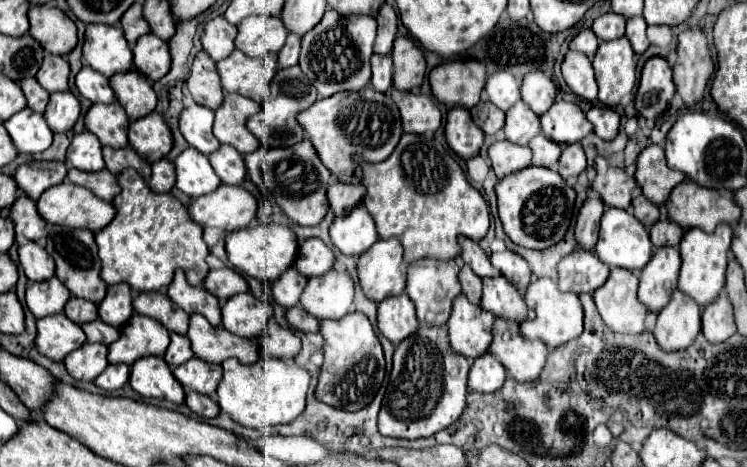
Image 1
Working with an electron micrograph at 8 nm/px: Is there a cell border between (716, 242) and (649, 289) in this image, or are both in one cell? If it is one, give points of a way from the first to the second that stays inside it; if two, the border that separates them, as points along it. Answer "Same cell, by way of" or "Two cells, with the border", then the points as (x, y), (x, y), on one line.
Two cells, with the border (677, 289), (677, 283), (681, 268), (681, 256), (679, 247)

